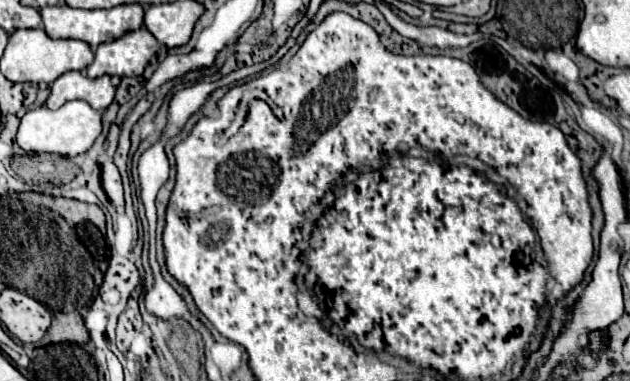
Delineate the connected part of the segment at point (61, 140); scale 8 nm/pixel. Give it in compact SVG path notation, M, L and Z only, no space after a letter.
M69 101L55 111L47 107L27 111L17 131L17 143L27 153L57 153L63 157L75 157L89 151L99 135L101 113L93 111L93 107L89 107L85 101Z

